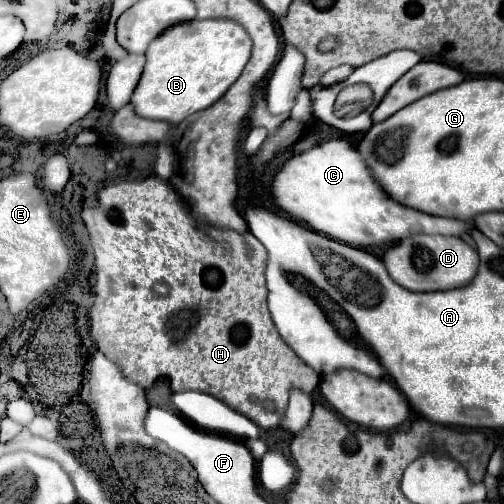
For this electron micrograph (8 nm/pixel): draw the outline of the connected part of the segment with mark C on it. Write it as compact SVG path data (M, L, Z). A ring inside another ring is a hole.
M329 140L289 158L271 178L267 192L273 204L293 220L303 222L317 234L355 248L391 244L419 232L461 236L473 228L467 222L423 216L413 208L395 204L385 192L381 192L375 180L371 180L371 172L367 172L367 166L359 160L355 148L345 140Z

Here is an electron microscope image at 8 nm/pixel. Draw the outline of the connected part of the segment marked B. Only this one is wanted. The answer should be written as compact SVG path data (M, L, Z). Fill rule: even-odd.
M191 20L183 24L175 24L167 28L167 32L159 34L145 50L145 68L133 90L131 106L137 116L149 120L165 120L169 124L179 124L185 116L191 116L199 110L209 108L217 102L229 86L239 78L245 64L251 56L251 40L241 24L233 20Z

